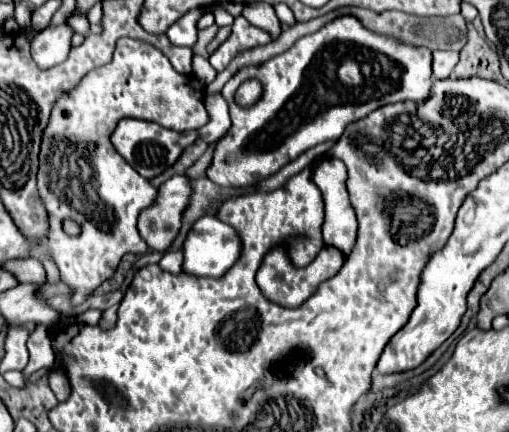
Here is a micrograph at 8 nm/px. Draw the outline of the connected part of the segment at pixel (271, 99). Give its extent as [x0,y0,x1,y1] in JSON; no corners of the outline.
[205,16,433,188]

